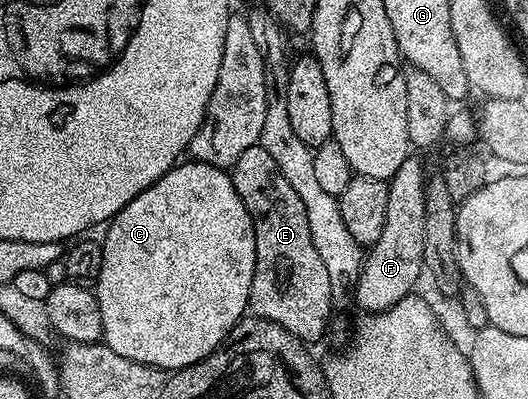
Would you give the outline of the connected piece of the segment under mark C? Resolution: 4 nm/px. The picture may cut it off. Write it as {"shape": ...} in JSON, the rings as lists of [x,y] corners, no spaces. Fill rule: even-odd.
{"shape":[[[179,162],[171,171],[164,173],[160,181],[144,189],[144,193],[140,193],[132,201],[128,201],[128,205],[124,205],[124,209],[120,209],[120,213],[110,220],[105,231],[106,239],[101,240],[100,277],[98,284],[92,290],[100,305],[102,339],[106,346],[111,347],[120,357],[128,357],[132,361],[160,367],[167,373],[179,371],[181,367],[192,365],[208,353],[212,353],[212,349],[221,345],[226,334],[237,325],[238,320],[247,314],[252,289],[252,273],[256,269],[256,237],[252,217],[248,209],[244,209],[244,201],[240,201],[240,193],[236,193],[236,185],[232,185],[229,170],[207,163]]]}

